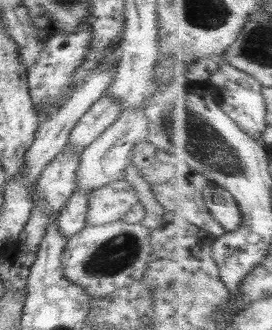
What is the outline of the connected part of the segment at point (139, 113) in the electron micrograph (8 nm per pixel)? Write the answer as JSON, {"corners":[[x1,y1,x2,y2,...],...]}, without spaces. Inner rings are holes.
{"corners":[[143,107,126,109,116,118,116,121,92,144,80,154,79,168,76,170,77,189,89,193,99,187,104,187,113,181,125,179,125,169,131,164,134,147,146,141,148,137,148,118,143,114]]}

